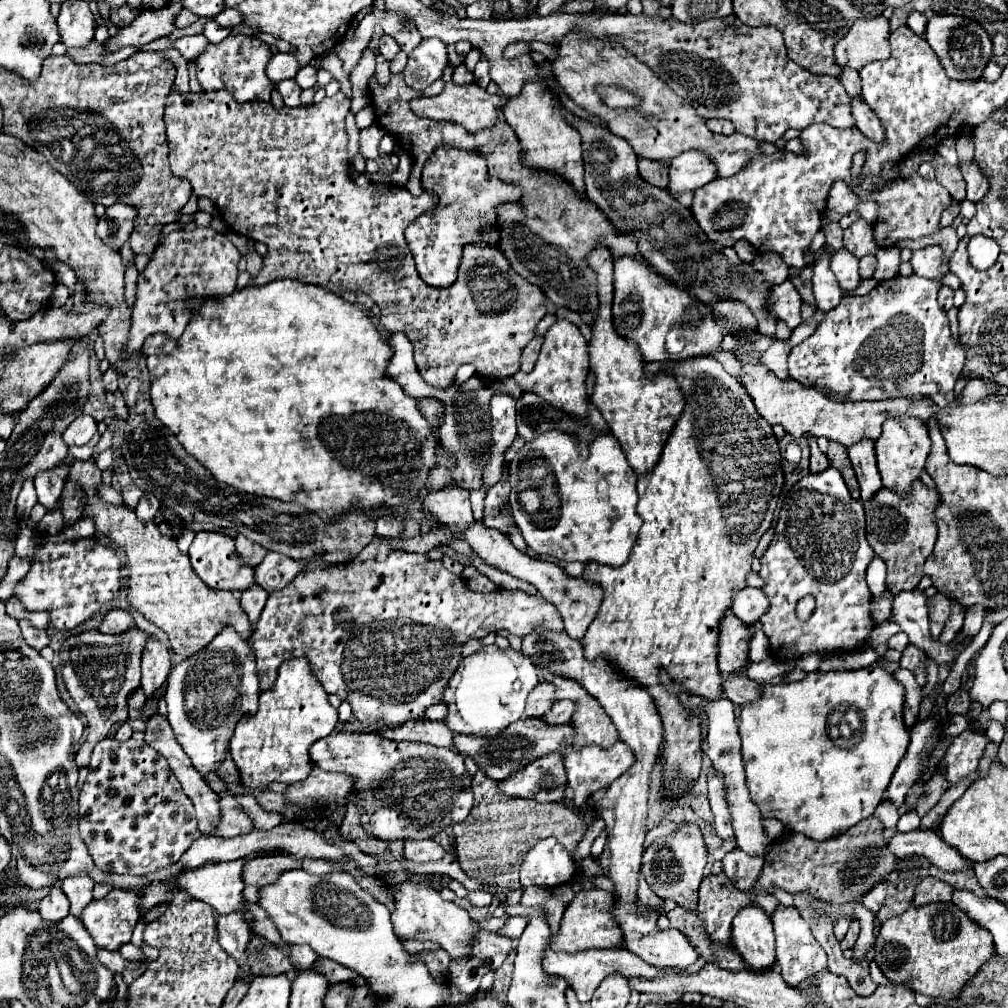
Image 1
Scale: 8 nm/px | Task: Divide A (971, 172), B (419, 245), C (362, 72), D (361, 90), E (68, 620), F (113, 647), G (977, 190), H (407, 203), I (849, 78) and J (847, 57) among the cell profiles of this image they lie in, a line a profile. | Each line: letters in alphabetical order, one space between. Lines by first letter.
A G
B
C D
E
F
H
I
J

